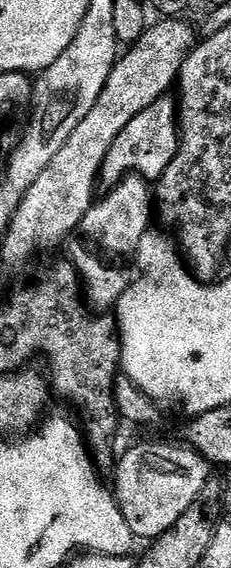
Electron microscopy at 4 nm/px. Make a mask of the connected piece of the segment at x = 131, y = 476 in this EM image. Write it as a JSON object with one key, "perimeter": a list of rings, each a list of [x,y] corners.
{"perimeter":[[[141,442],[133,446],[125,455],[118,457],[115,462],[115,475],[117,474],[117,486],[115,485],[115,497],[117,506],[123,512],[127,524],[131,528],[134,539],[149,538],[156,540],[160,534],[173,528],[175,520],[191,508],[195,496],[203,492],[203,484],[211,477],[210,463],[206,462],[200,454],[190,450],[188,445],[172,446],[169,442]]]}

